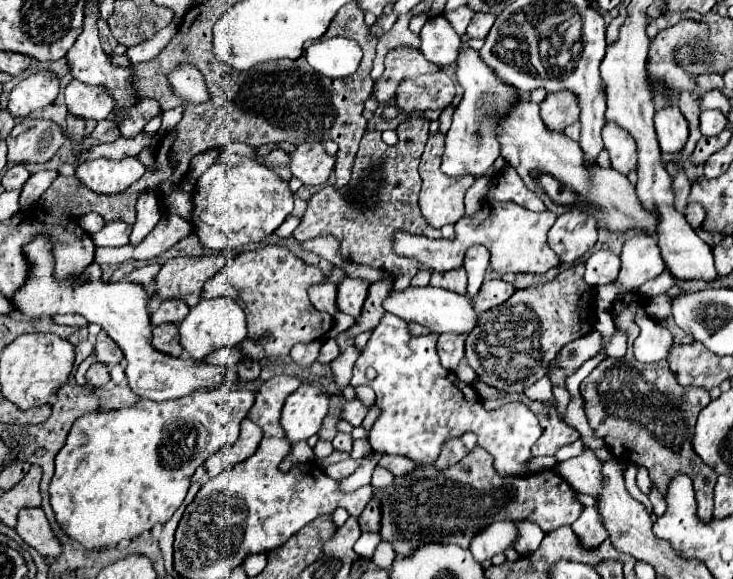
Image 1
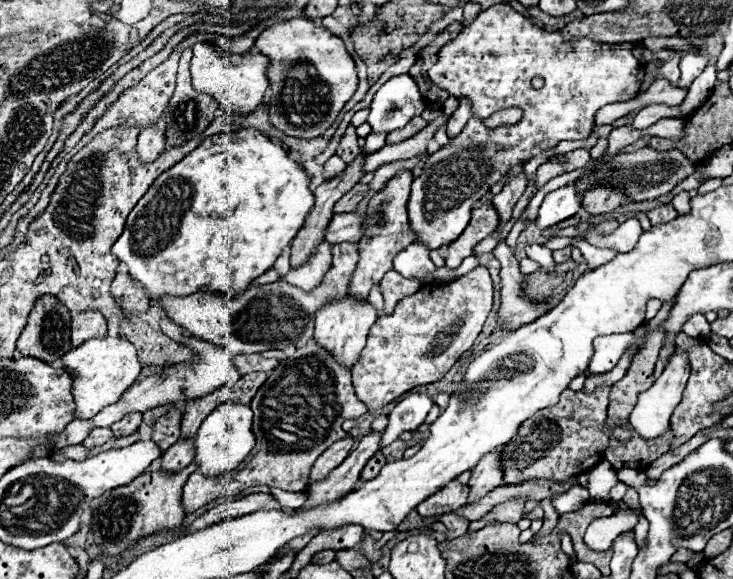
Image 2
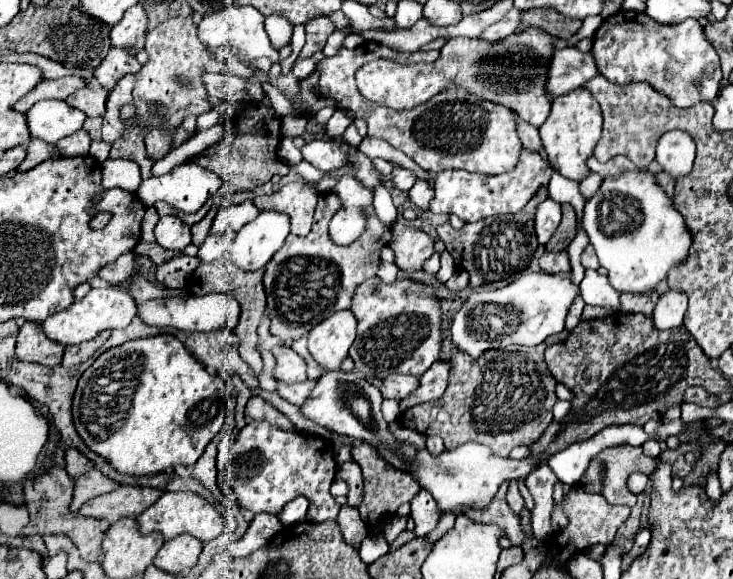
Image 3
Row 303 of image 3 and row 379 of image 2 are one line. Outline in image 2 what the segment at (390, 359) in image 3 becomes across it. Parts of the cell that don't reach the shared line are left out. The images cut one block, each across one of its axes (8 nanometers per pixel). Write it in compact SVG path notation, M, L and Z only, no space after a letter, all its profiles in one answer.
M478 266L452 284L422 286L414 296L406 296L396 304L394 314L380 316L370 328L368 342L352 366L352 384L358 398L370 412L378 412L384 404L400 394L442 380L450 366L474 344L482 324L492 308L492 278L488 268Z

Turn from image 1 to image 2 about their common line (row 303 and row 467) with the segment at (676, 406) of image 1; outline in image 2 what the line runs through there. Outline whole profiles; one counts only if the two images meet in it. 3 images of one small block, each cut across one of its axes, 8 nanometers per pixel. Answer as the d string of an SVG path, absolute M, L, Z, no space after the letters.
M668 430L656 440L642 440L638 434L634 434L630 440L620 442L612 436L608 450L604 452L604 460L608 460L614 468L645 468L662 454L670 450L672 432Z

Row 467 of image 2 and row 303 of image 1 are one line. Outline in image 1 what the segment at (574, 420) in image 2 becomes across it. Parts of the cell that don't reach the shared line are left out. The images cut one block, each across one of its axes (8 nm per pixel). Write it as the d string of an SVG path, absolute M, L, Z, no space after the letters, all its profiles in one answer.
M578 262L568 270L560 272L552 282L516 290L516 294L510 296L500 306L482 312L478 326L466 338L466 362L476 370L478 374L476 380L482 380L490 386L508 392L522 392L524 388L532 386L538 378L546 374L546 362L554 358L554 352L566 346L566 342L572 342L588 334L594 328L594 320L596 320L596 308L594 308L592 286L584 282L584 264Z

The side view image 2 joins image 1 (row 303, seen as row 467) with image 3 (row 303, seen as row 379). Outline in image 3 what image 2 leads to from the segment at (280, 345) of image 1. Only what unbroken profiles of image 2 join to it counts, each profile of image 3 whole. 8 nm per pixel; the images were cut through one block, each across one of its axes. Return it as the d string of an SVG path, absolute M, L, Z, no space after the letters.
M324 192L314 212L312 232L308 236L290 234L266 266L264 286L268 298L266 312L272 320L270 332L284 342L306 336L318 322L334 312L350 308L354 288L376 276L380 268L380 252L392 240L394 224L384 224L374 216L370 218L370 230L366 230L366 236L358 238L358 242L350 246L334 244L328 234L328 222L334 210L338 210L338 196L334 192Z

